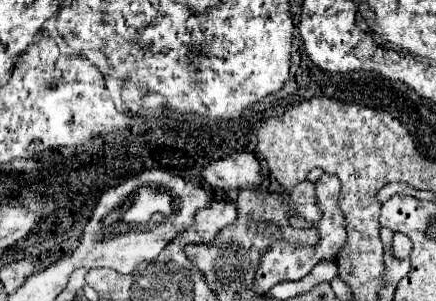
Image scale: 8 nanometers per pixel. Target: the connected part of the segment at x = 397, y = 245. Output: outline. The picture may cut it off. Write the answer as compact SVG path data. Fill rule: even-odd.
M395 233L393 241L391 241L391 253L397 259L407 259L409 253L411 253L411 241L409 241L409 237L405 237L401 233Z

